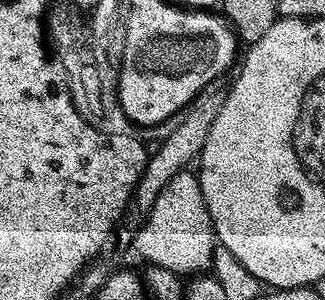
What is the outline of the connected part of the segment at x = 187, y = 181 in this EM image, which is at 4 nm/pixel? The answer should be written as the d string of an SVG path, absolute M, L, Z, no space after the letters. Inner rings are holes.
M181 169L159 192L155 204L144 215L141 231L133 238L133 246L149 266L162 266L178 276L201 276L212 267L213 247L218 244L211 216L205 207L199 180L192 169Z

